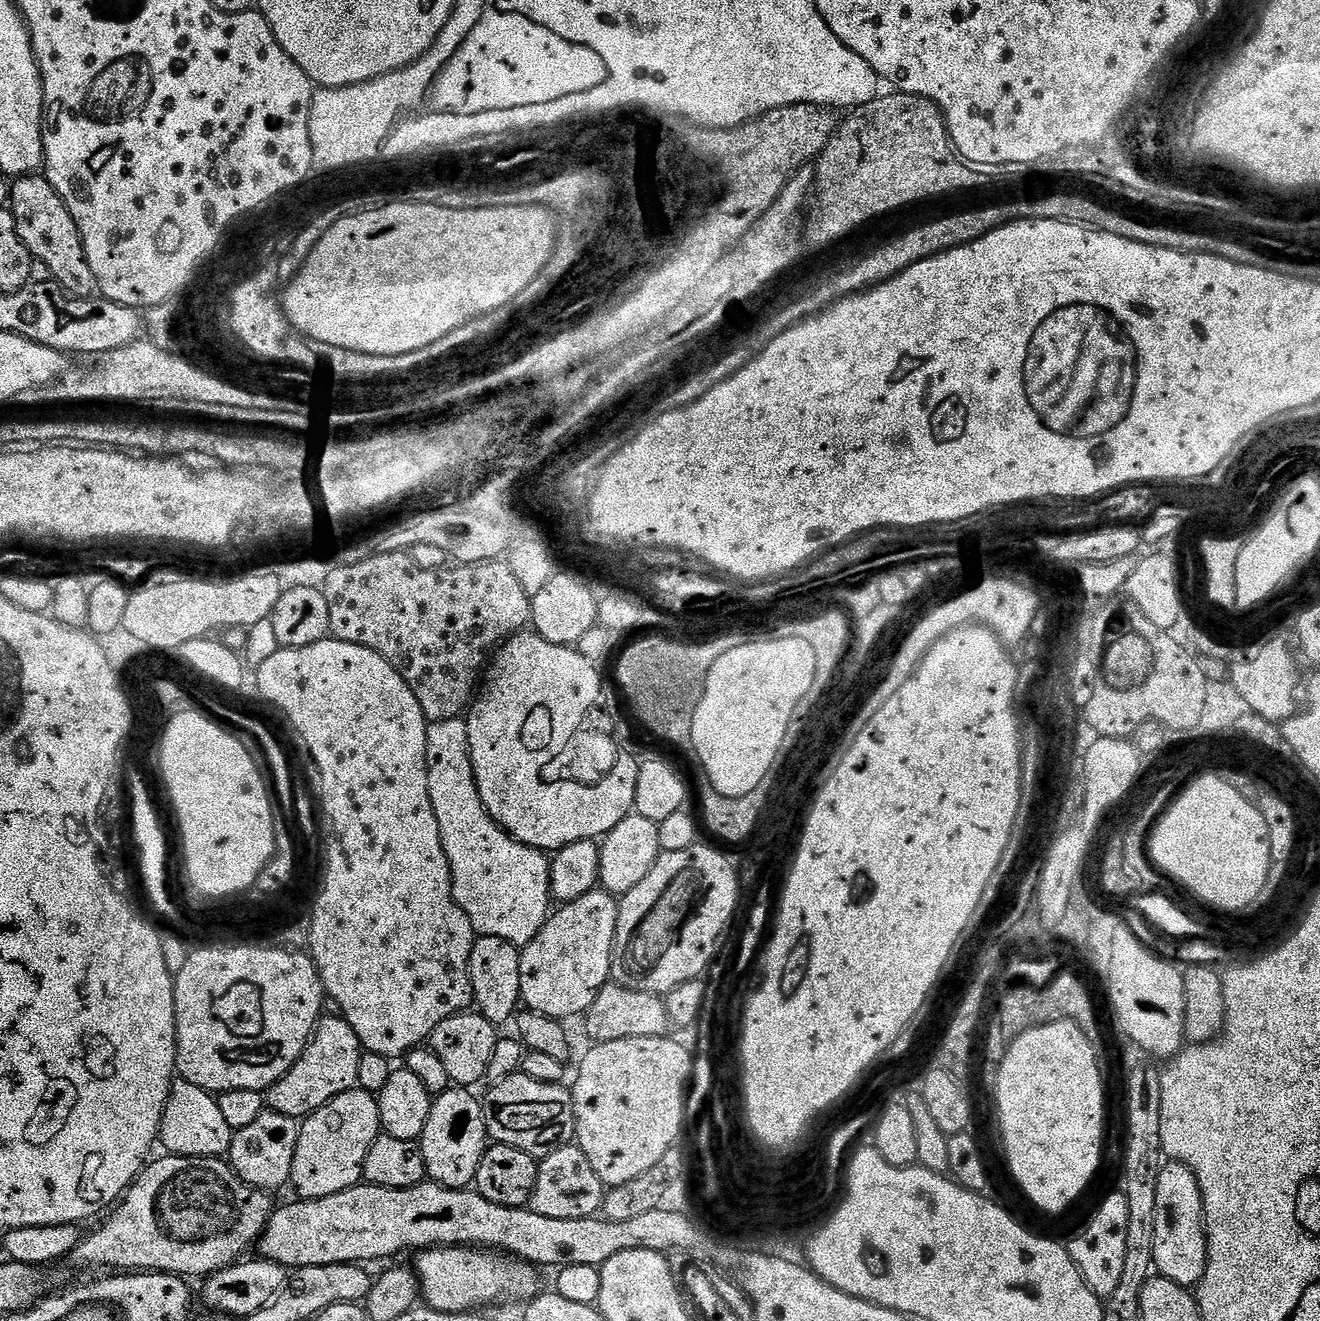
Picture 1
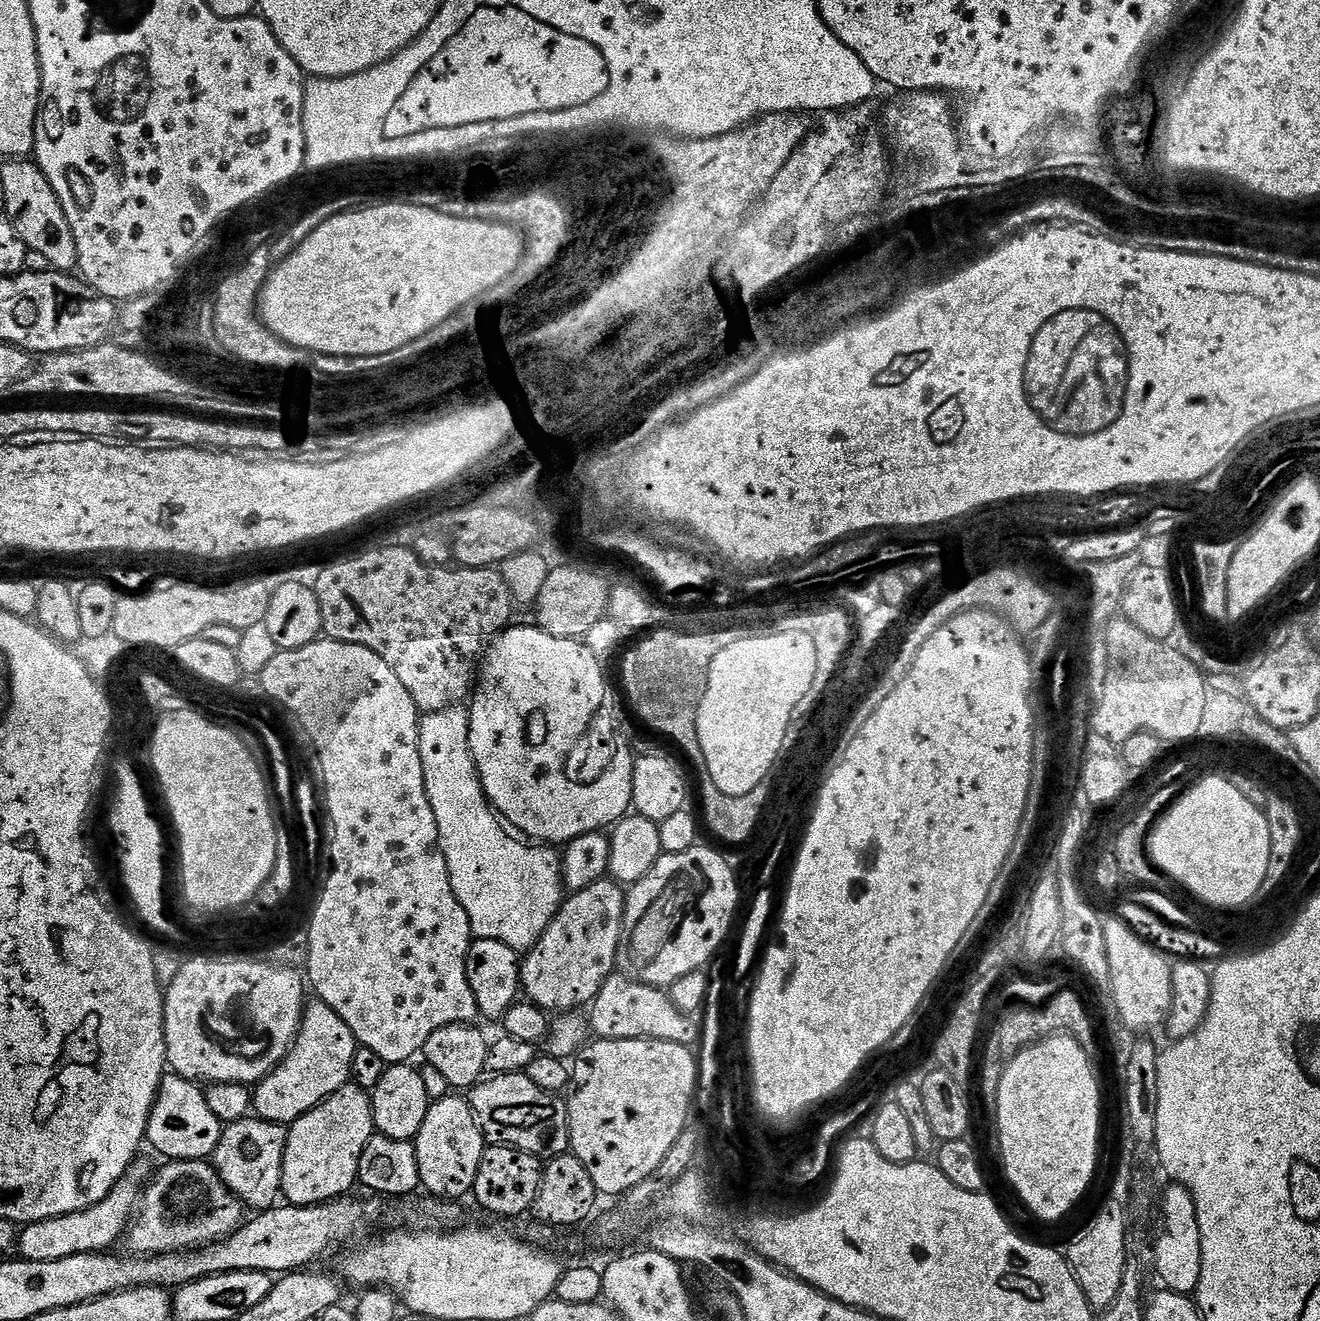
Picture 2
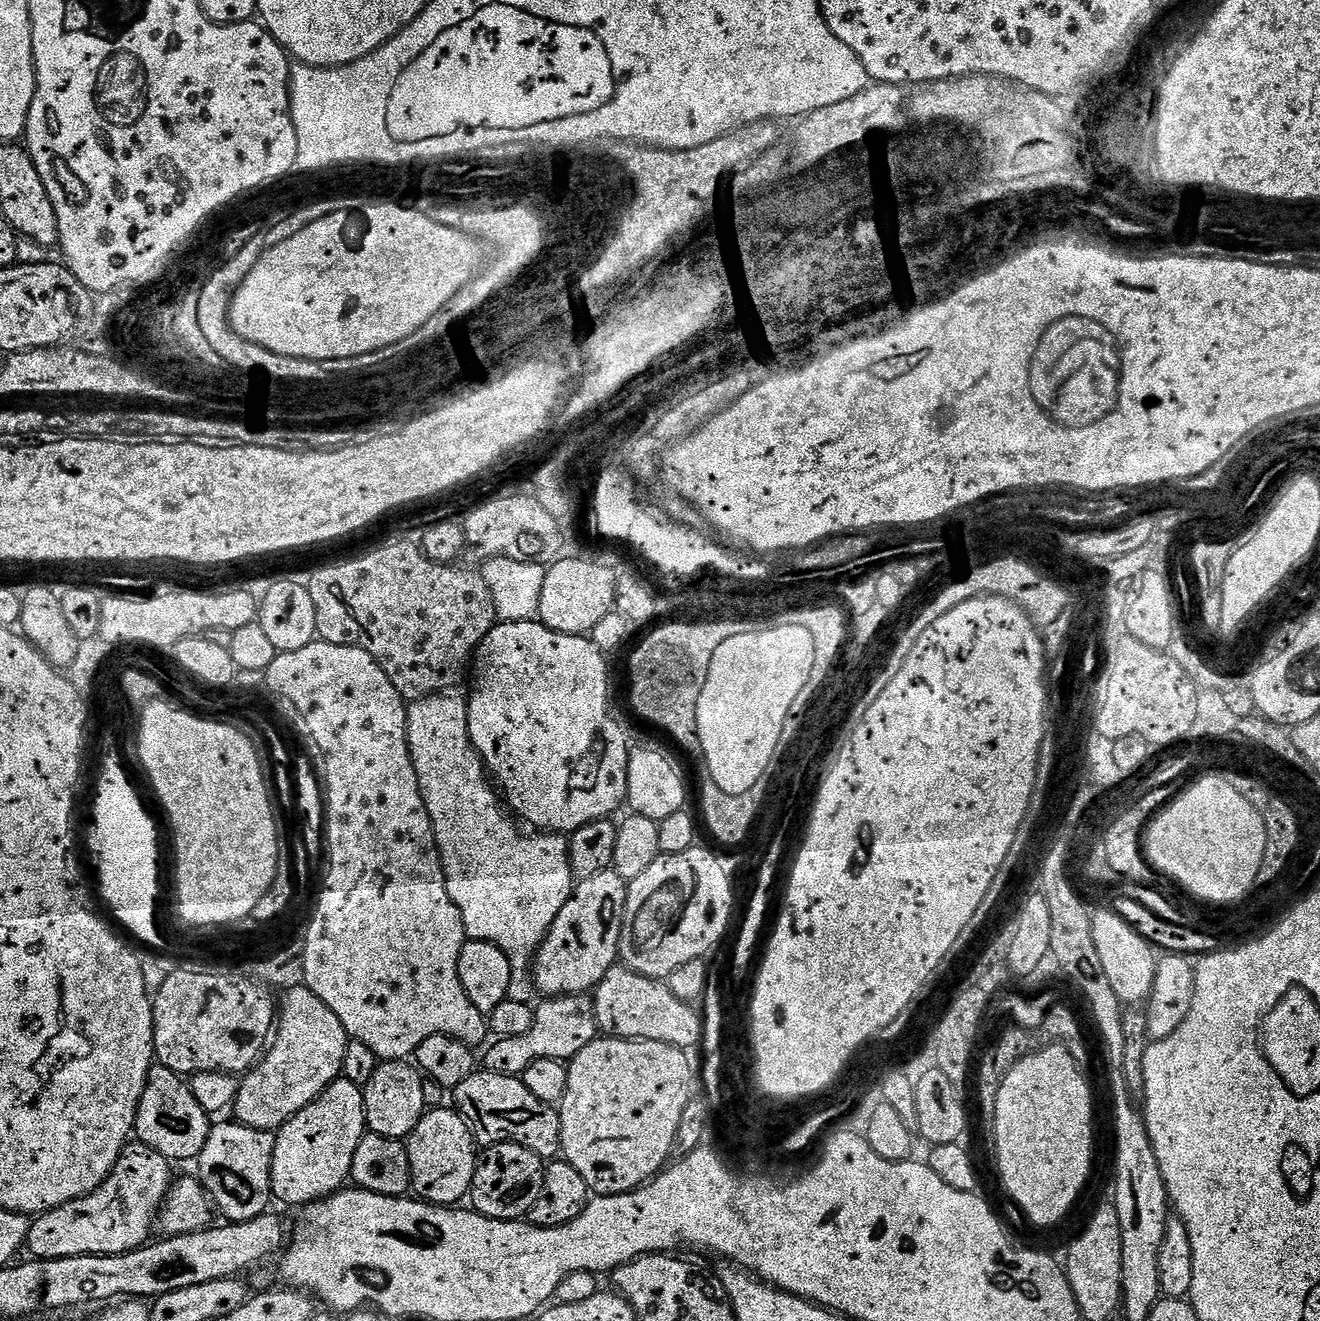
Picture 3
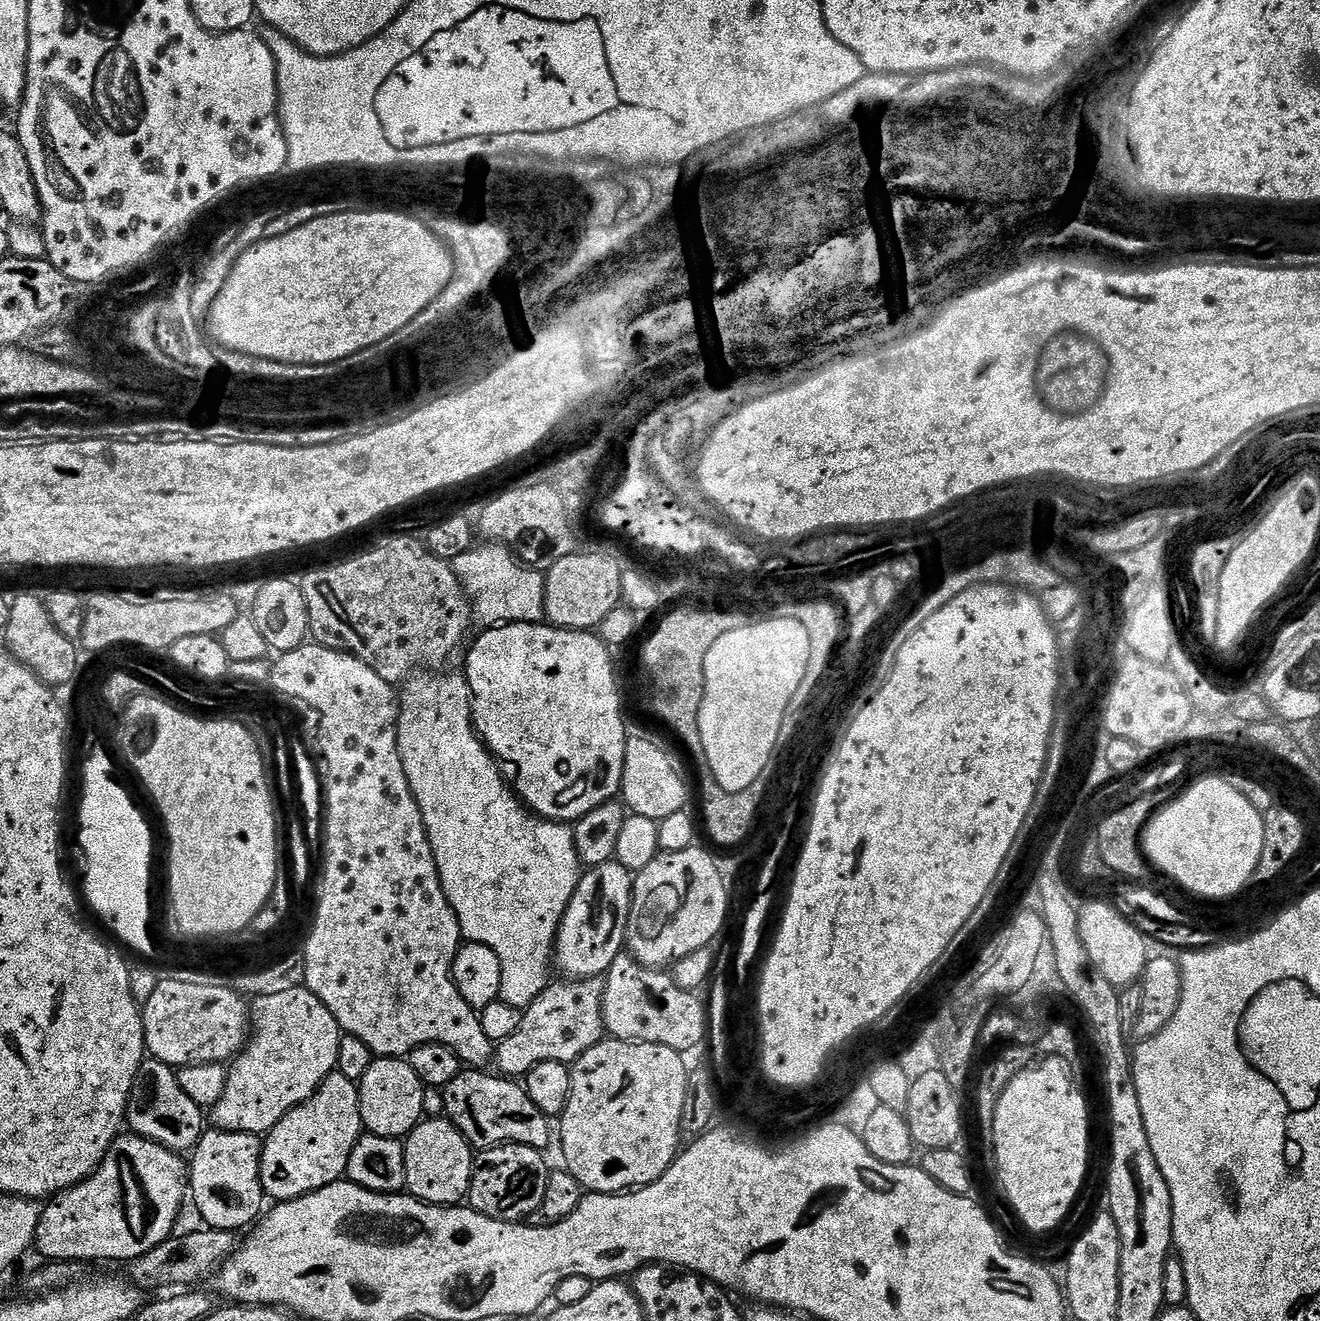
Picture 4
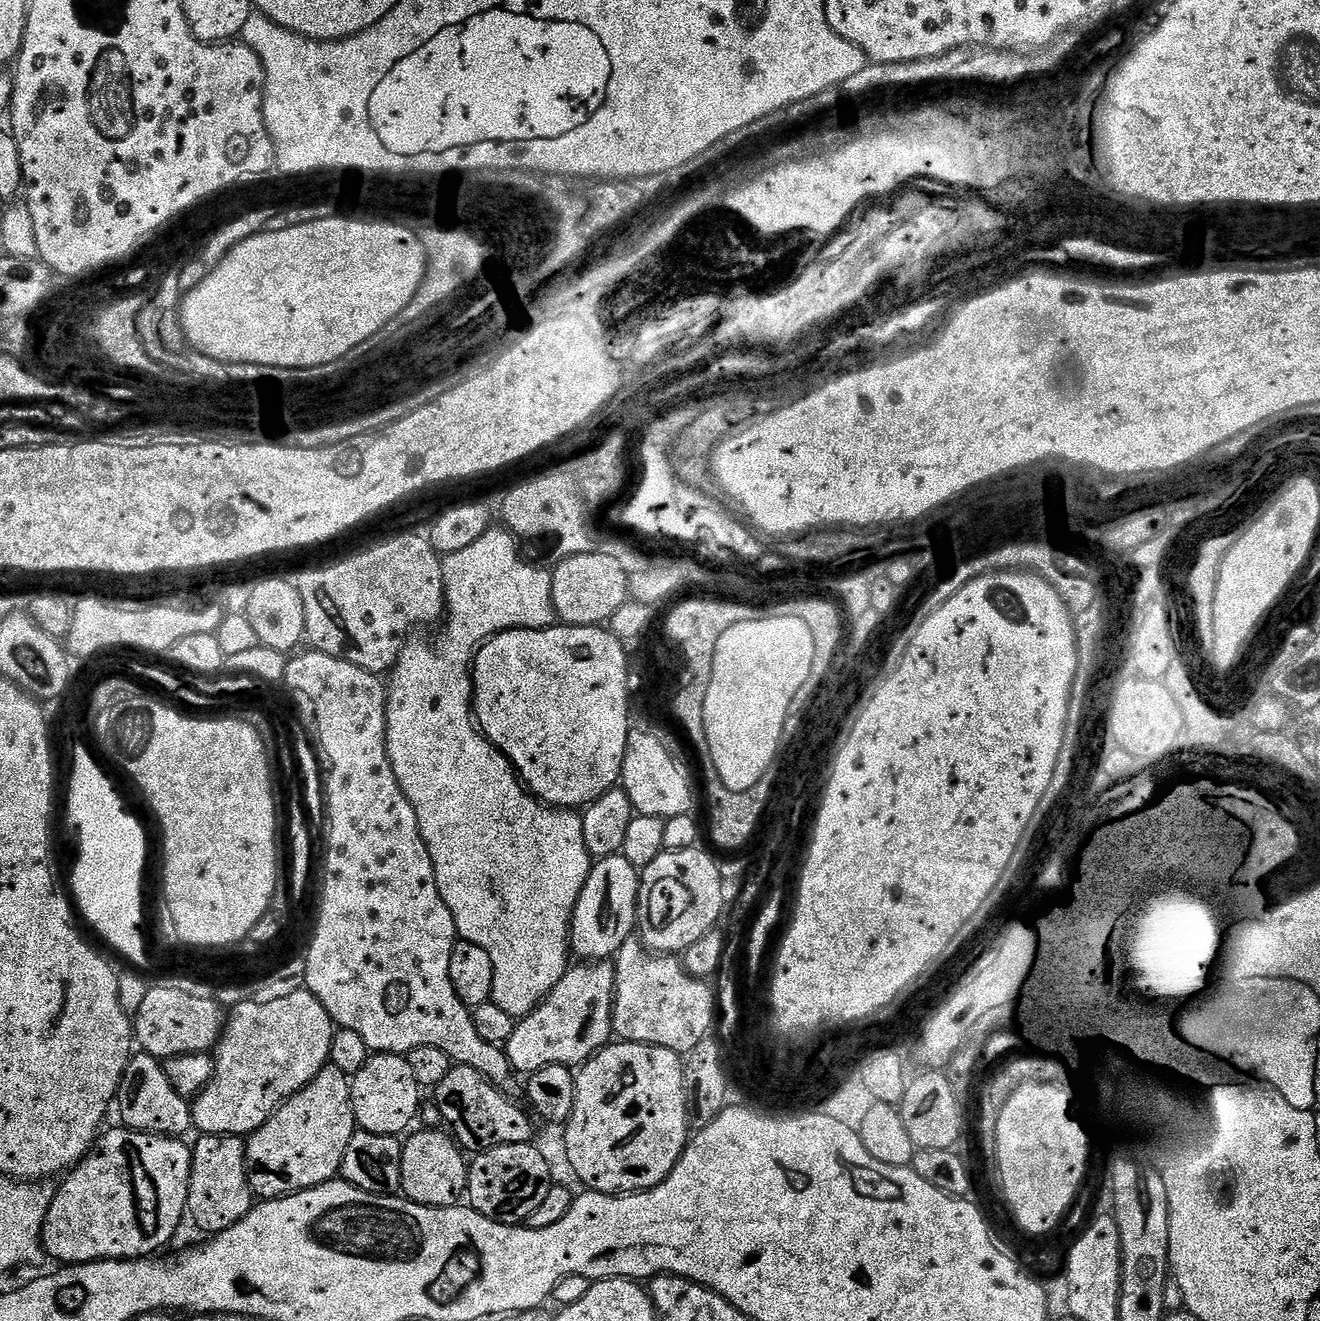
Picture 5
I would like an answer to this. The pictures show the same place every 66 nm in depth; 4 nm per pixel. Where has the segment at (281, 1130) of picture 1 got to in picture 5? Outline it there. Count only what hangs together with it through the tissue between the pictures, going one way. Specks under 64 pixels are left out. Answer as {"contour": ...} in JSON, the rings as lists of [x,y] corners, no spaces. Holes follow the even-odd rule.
{"contour":[[[205,1136],[192,1148],[192,1173],[188,1187],[187,1215],[207,1234],[225,1232],[254,1206],[254,1193],[248,1181],[245,1141],[239,1136]]]}

